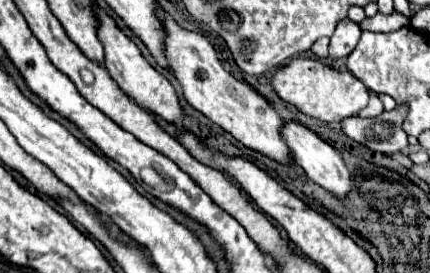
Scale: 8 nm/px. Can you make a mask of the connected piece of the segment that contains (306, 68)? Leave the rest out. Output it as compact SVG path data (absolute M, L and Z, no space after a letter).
M292 59L292 63L276 71L272 77L272 89L282 101L294 105L300 113L326 123L352 117L368 103L368 89L362 81L354 79L348 71L334 71L318 59Z

